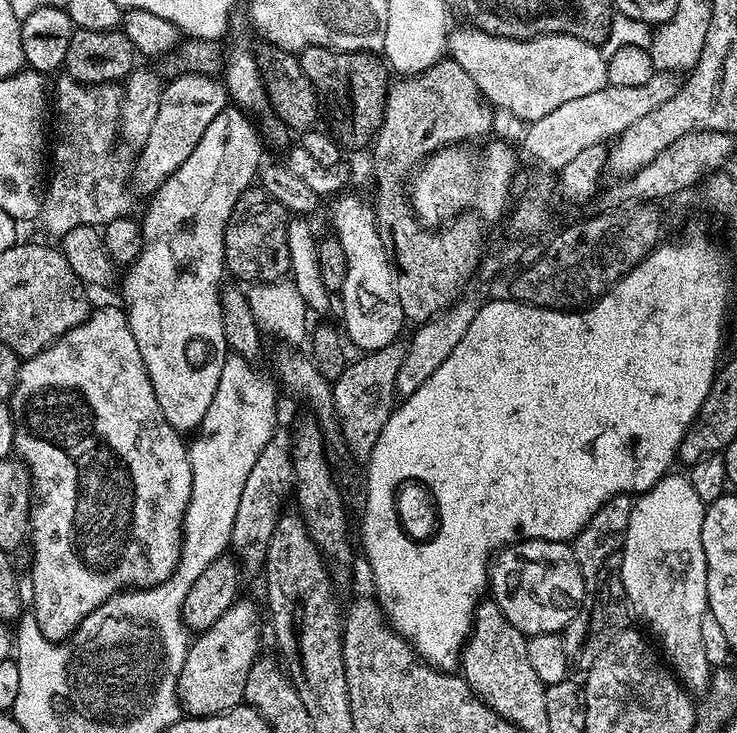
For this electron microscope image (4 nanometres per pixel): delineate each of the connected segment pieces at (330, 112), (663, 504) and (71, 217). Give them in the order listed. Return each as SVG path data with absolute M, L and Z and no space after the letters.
M310 46L299 53L299 57L306 78L310 78L317 96L320 97L323 111L326 113L326 120L328 116L329 122L332 123L330 131L335 136L336 143L344 150L348 150L348 148L367 149L376 135L377 128L380 127L384 94L390 83L390 72L385 61L376 54L335 52L333 48L323 48L322 46Z
M687 475L663 476L650 490L635 497L618 566L631 615L645 624L650 636L652 631L651 639L658 648L660 643L659 651L667 667L692 694L707 689L714 671L706 662L706 650L702 650L702 618L709 615L706 554L702 550L705 507L694 494Z
M67 74L60 75L55 77L56 145L50 148L50 175L46 180L44 203L38 208L38 224L53 238L64 236L74 230L74 226L103 226L129 215L133 211L134 197L130 187L134 176L133 161L130 158L128 161L123 147L115 148L120 130L120 103L124 100L123 87L119 83L83 84Z

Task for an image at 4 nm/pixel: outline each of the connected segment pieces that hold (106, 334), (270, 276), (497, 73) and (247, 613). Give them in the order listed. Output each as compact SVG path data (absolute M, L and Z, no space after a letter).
M120 306L100 308L97 312L95 309L87 320L74 326L74 330L55 340L50 347L42 349L37 356L27 357L21 363L10 407L14 414L15 455L23 460L24 465L28 467L28 473L32 475L32 509L28 519L30 548L32 544L30 612L36 617L38 630L42 630L44 637L59 642L75 634L76 627L116 592L134 588L153 588L166 582L174 574L180 561L184 515L192 497L188 444L185 437L176 432L174 426L170 426L170 422L166 422L166 414L162 414L162 406L158 406L158 398L154 398L154 386L142 362L142 354L138 354L138 342L134 342L134 334L128 325L128 314Z
M253 186L238 198L224 231L224 266L237 281L253 284L275 284L283 281L291 270L287 226L290 214L282 202L269 196L263 188Z
M471 26L453 27L448 33L447 55L480 88L480 95L493 109L501 108L512 116L517 116L523 122L531 122L550 114L562 102L571 102L573 98L583 98L586 94L594 94L594 90L602 90L608 87L608 62L605 53L597 45L586 42L582 38L562 34L553 36L535 36L532 40L511 40L510 38L498 38L486 34L482 30Z
M237 598L230 606L230 610L226 610L226 614L222 614L222 618L218 618L218 622L210 626L210 630L199 633L189 643L186 662L182 662L182 670L178 674L178 686L176 687L181 709L188 716L217 716L232 708L237 708L244 699L250 666L254 666L254 662L262 652L259 628L260 616L262 620L261 609L259 612L254 601L244 599Z

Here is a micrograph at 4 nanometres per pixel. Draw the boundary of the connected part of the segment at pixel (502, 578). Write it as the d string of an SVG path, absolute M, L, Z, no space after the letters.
M522 540L519 544L509 544L500 549L490 561L488 588L491 599L506 614L519 632L525 637L541 636L544 632L563 633L563 628L576 616L580 603L584 600L586 581L578 570L578 562L572 553L571 543L562 540Z

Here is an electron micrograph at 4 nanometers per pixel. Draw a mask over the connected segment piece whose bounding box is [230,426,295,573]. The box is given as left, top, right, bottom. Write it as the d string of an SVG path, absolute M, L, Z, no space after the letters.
M284 426L277 427L270 442L262 446L262 454L258 454L254 461L254 466L246 477L246 486L242 486L242 498L238 498L238 514L234 514L230 548L245 573L259 573L263 569L268 543L274 534L277 520L282 516L280 506L284 495L293 491L295 474L292 465L292 442L293 433L284 429Z

